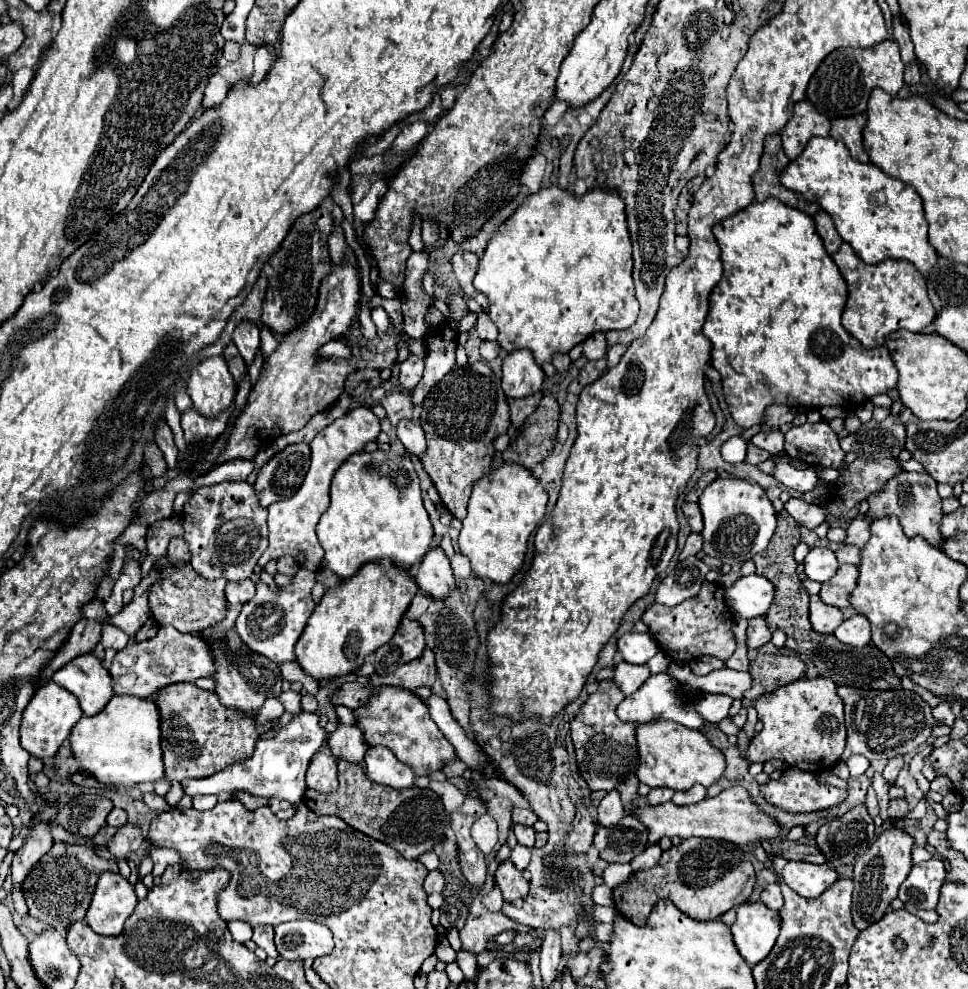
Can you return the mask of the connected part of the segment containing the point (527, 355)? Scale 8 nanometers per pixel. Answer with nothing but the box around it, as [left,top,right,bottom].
[502,349,544,399]

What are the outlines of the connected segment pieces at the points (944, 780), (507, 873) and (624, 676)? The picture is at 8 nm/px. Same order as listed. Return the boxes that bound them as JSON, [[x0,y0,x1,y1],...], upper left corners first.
[[930,777,952,795],[494,861,528,903],[614,661,650,695]]

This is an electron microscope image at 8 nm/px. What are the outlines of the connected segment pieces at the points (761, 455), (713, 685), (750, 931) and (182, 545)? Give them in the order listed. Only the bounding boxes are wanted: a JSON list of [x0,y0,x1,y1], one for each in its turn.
[[746,443,770,465],[668,661,752,701],[732,901,780,967],[166,537,190,567]]

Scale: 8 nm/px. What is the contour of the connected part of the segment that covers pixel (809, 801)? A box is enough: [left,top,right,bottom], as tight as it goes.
[760,767,848,813]

